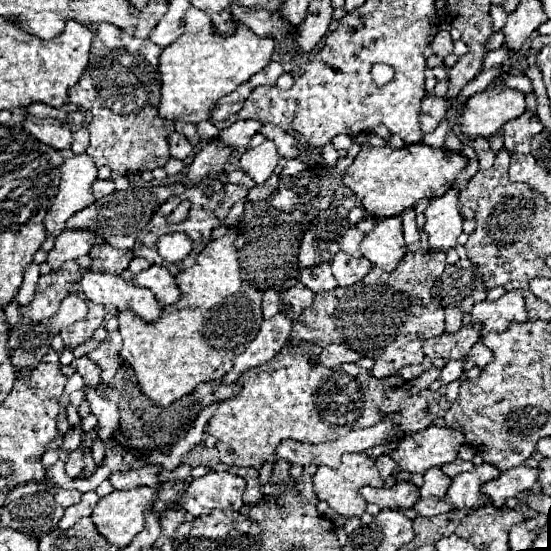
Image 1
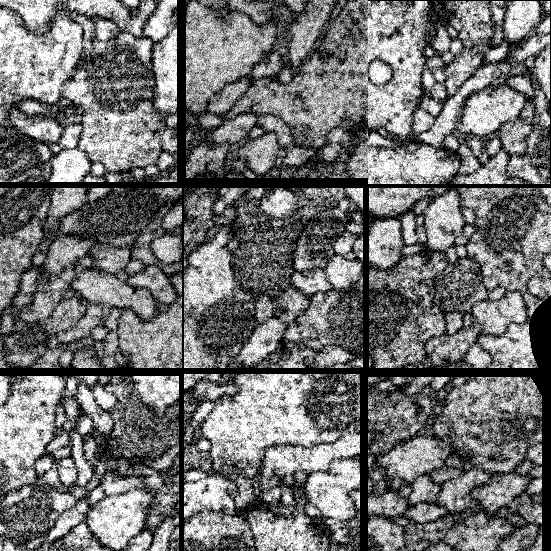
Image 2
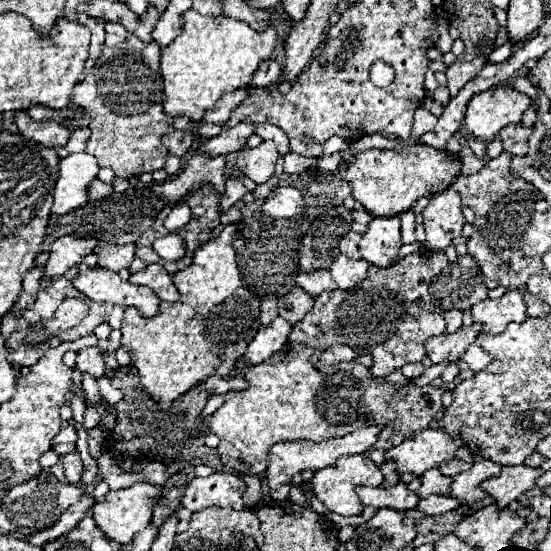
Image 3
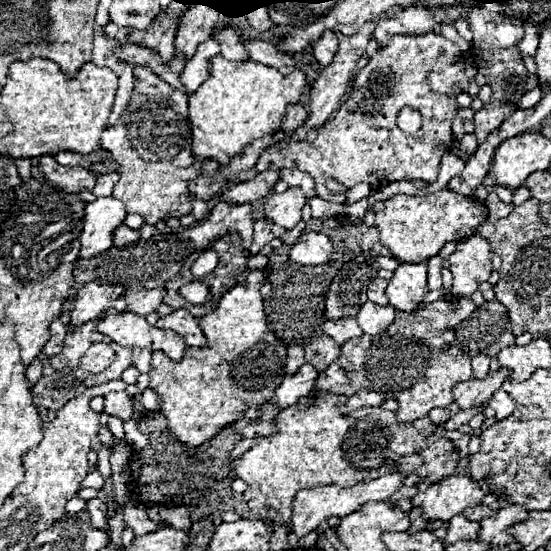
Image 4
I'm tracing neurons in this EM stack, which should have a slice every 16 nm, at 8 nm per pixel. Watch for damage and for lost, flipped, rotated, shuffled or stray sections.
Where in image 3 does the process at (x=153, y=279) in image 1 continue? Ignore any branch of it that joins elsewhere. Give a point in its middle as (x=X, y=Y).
(x=155, y=276)

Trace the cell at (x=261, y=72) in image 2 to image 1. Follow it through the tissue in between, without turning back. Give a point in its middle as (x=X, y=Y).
(x=269, y=75)

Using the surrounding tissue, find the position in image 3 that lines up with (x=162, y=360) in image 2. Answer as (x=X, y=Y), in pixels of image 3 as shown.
(x=165, y=359)

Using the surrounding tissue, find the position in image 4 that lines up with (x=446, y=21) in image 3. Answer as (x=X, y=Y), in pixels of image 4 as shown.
(x=474, y=67)

